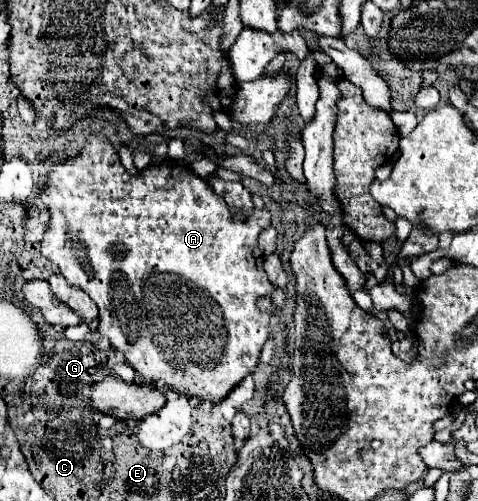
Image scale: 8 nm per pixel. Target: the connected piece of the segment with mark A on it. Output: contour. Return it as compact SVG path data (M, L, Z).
M90 135L88 143L80 149L80 155L74 159L66 159L62 163L54 163L48 173L46 187L40 193L42 203L48 207L50 221L46 227L46 233L42 237L42 255L48 257L52 263L56 263L58 271L68 279L68 283L82 287L90 299L100 309L100 333L102 337L110 339L112 347L116 351L122 351L126 361L144 377L148 383L160 383L162 387L182 391L188 395L198 395L202 399L208 399L212 403L226 397L230 389L234 389L246 375L250 375L256 367L256 361L260 357L262 345L266 343L270 335L270 319L274 313L260 311L258 299L260 297L272 297L274 311L282 311L286 307L286 289L274 287L264 271L264 253L258 247L258 235L260 231L272 227L272 217L268 209L252 209L248 217L234 213L230 205L208 187L208 183L198 177L188 165L182 165L180 161L166 159L160 165L148 165L146 169L138 171L136 175L128 173L128 169L122 165L120 155L116 147L104 137L104 135Z

